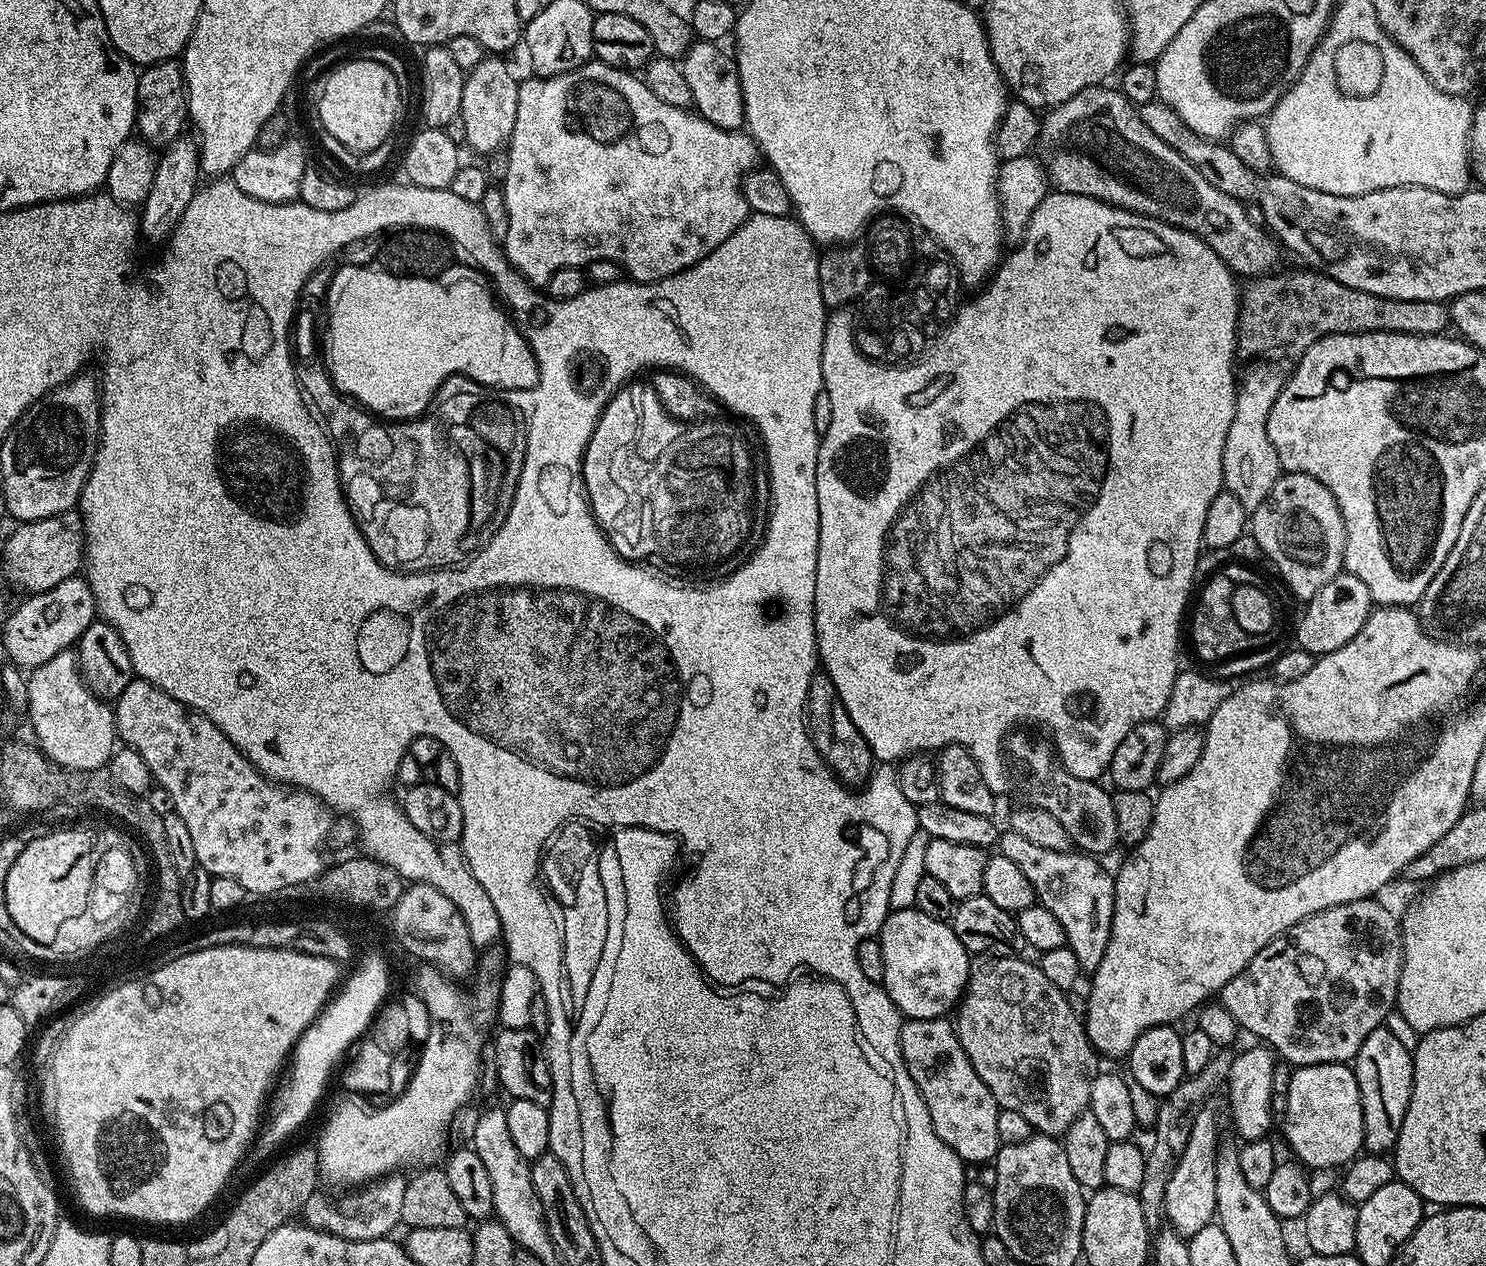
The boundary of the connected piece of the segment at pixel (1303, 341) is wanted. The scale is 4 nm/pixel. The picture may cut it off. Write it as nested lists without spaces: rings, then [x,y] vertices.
[[[1273,270],[1267,276],[1258,276],[1247,281],[1240,293],[1240,322],[1238,336],[1252,348],[1265,348],[1272,352],[1275,348],[1296,348],[1303,350],[1314,346],[1323,336],[1343,332],[1393,332],[1394,334],[1414,334],[1415,336],[1439,336],[1450,328],[1448,304],[1443,300],[1407,300],[1406,298],[1386,298],[1378,294],[1366,294],[1366,290],[1354,290],[1342,286],[1334,278],[1323,272],[1280,272]]]

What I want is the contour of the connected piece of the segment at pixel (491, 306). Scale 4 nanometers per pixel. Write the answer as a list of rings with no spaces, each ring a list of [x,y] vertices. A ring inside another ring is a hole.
[[[354,262],[345,268],[337,267],[327,288],[326,305],[328,304],[328,333],[323,333],[324,357],[323,363],[329,378],[335,388],[345,397],[359,402],[373,417],[384,422],[415,421],[423,417],[428,407],[432,408],[436,392],[444,380],[454,375],[466,376],[474,383],[483,384],[487,388],[502,391],[530,390],[540,383],[538,362],[534,358],[532,348],[524,338],[523,332],[514,323],[513,317],[498,303],[490,284],[480,284],[472,272],[464,272],[464,268],[456,268],[456,272],[448,272],[448,276],[440,276],[440,280],[392,280],[392,276],[380,276],[380,272],[364,272],[364,262]]]

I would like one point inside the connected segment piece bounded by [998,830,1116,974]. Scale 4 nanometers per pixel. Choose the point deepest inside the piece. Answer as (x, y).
(1074, 886)

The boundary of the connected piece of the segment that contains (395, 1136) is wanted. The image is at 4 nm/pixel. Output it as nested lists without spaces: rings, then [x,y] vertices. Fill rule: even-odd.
[[[424,966],[421,969],[416,976],[414,992],[428,1011],[430,1034],[419,1049],[420,1061],[417,1062],[404,1093],[397,1100],[389,1099],[387,1101],[389,1104],[385,1108],[376,1108],[373,1112],[367,1112],[360,1104],[340,1104],[329,1114],[328,1121],[320,1132],[320,1144],[318,1143],[320,1175],[325,1181],[329,1180],[332,1184],[348,1184],[344,1186],[361,1186],[404,1170],[400,1168],[411,1169],[419,1164],[435,1165],[449,1147],[447,1144],[448,1138],[450,1140],[452,1119],[458,1110],[468,1106],[472,1100],[472,1091],[480,1080],[480,1055],[483,1052],[485,1055],[486,1052],[486,1040],[484,1044],[484,1036],[480,1033],[480,1020],[486,1019],[495,1009],[497,989],[495,987],[478,989],[476,1004],[472,1004],[470,997],[460,993],[461,985],[453,982],[443,972],[431,966]]]

